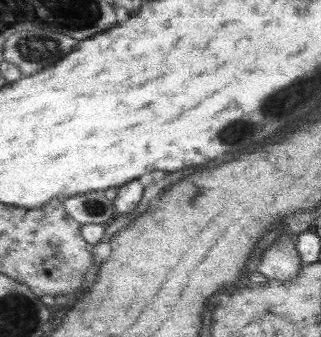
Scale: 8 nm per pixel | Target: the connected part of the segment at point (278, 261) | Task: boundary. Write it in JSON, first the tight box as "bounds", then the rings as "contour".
{"bounds":[259,236,303,280],"contour":[[[281,236],[269,250],[264,252],[259,272],[269,280],[293,280],[303,269],[301,262],[295,239]]]}

